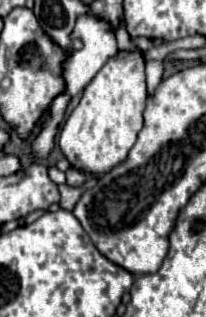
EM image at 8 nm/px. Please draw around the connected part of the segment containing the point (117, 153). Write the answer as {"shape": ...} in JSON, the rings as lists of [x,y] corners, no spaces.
{"shape":[[[118,52],[118,58],[106,66],[86,86],[80,104],[66,120],[58,144],[66,160],[84,174],[106,174],[128,158],[138,132],[142,130],[142,112],[146,106],[144,58],[136,52]]]}

